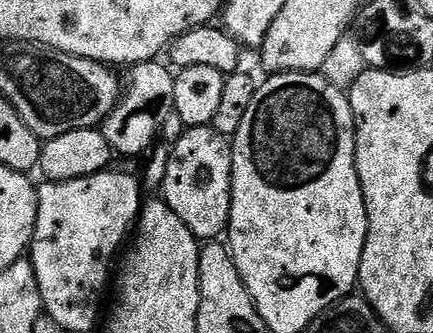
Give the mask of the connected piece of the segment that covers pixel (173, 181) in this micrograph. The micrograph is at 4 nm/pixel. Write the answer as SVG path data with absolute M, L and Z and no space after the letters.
M211 125L208 127L185 127L182 132L182 135L177 139L177 144L172 144L169 160L167 161L165 180L162 181L159 188L160 194L163 196L165 204L175 213L175 217L179 217L179 221L183 221L183 225L187 225L187 229L191 229L191 233L198 241L220 240L222 236L228 232L229 218L231 217L231 197L233 196L233 149L230 136L219 134Z

